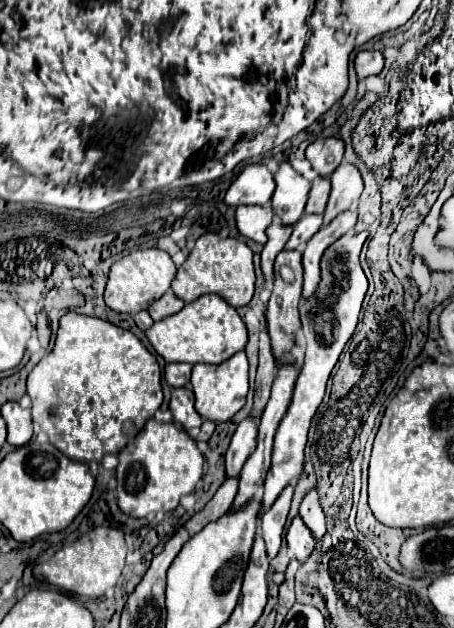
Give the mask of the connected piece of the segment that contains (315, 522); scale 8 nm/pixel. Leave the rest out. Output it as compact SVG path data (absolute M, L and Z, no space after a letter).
M317 487L309 489L309 493L303 497L301 507L299 507L299 515L305 519L305 523L313 531L315 539L321 539L325 535L325 513L323 513L323 507L319 503Z

